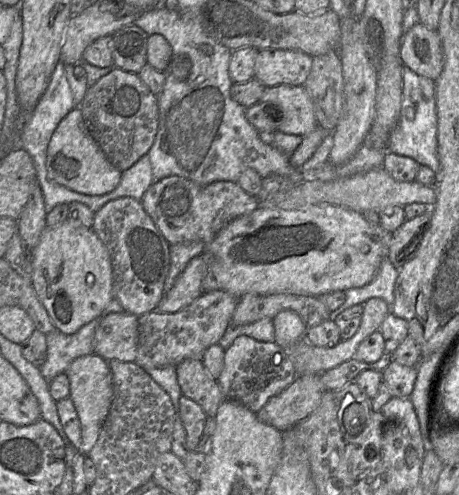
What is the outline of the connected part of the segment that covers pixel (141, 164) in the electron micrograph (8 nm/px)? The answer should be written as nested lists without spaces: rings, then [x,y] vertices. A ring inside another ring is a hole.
[[[142,156],[133,166],[122,172],[119,185],[110,193],[109,197],[132,197],[141,201],[144,193],[153,184],[152,166],[149,156]]]

